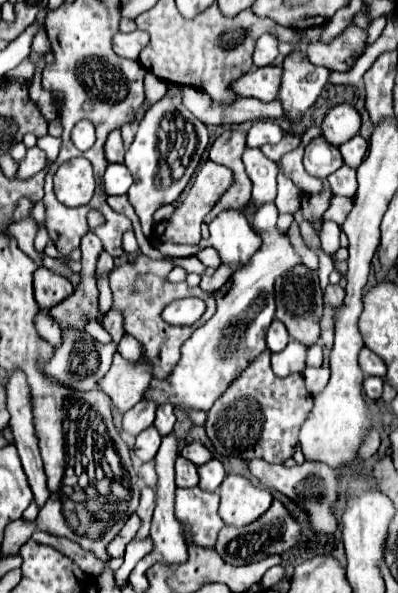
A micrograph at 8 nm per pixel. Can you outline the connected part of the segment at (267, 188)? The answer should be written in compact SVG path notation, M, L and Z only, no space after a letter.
M245 148L243 164L245 164L247 176L253 182L253 208L249 208L247 214L255 214L261 204L275 200L277 164L269 160L259 148Z

